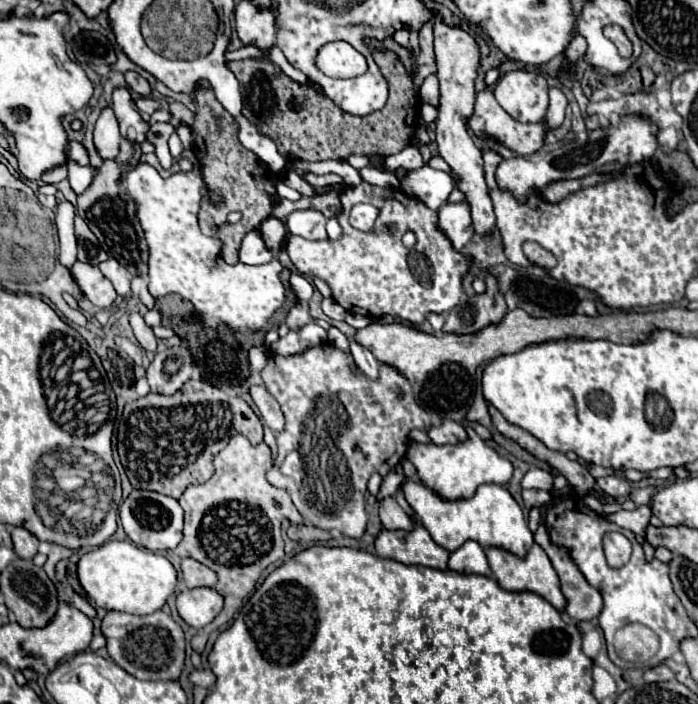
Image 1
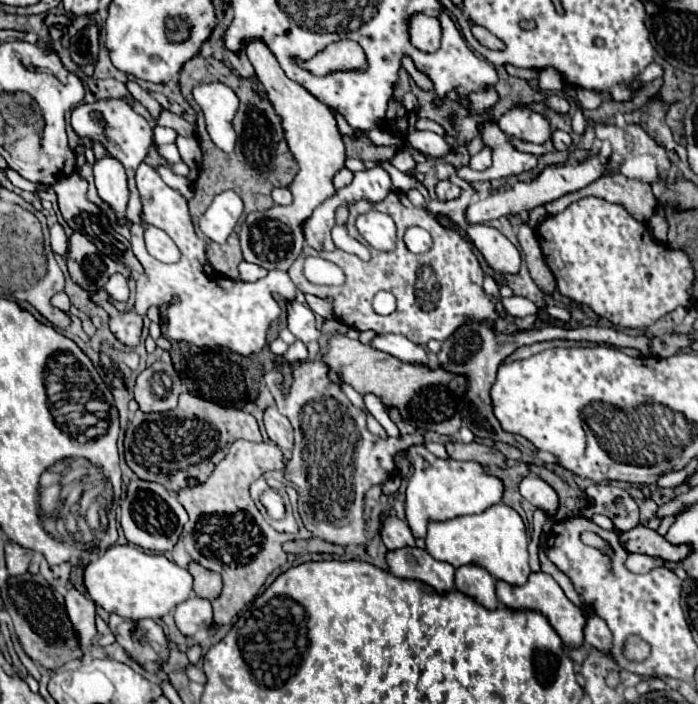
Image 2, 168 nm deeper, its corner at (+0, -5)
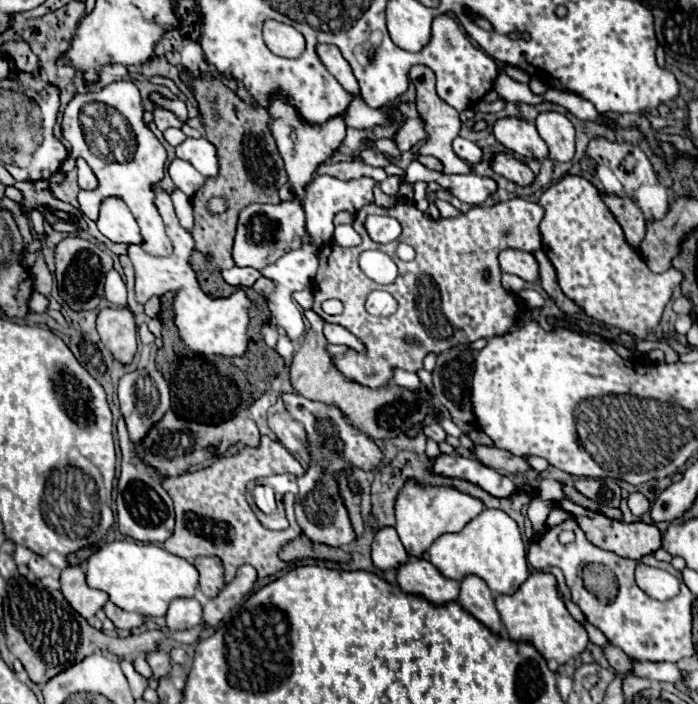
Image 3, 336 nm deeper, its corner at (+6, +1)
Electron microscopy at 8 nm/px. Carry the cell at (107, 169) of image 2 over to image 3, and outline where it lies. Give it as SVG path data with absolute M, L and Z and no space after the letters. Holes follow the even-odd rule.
M106 197L100 205L100 217L98 217L98 229L102 235L106 235L110 241L116 243L140 243L140 229L124 205L120 197Z

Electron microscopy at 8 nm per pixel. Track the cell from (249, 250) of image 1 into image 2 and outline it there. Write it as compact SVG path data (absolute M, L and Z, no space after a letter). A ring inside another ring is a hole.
M246 261L240 263L240 279L242 281L258 281L258 279L266 277L266 273L268 273L266 269L262 269L254 263L246 263Z

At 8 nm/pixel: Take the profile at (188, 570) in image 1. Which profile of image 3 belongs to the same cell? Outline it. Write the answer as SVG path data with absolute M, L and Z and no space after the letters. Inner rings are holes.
M196 557L194 567L200 573L198 589L208 597L216 597L220 593L220 589L224 587L222 563L216 557Z

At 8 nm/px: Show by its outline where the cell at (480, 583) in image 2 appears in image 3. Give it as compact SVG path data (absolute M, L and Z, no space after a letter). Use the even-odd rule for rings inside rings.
M466 575L460 581L460 597L458 603L468 609L478 621L482 621L486 627L490 627L494 633L502 633L502 621L500 615L494 607L494 595L488 589L488 585L476 577L476 575Z

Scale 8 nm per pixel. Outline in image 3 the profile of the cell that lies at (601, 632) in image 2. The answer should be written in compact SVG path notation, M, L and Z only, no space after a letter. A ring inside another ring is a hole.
M608 643L602 651L604 651L604 657L608 659L610 667L612 667L616 673L626 673L626 671L632 667L632 659L630 659L620 647Z

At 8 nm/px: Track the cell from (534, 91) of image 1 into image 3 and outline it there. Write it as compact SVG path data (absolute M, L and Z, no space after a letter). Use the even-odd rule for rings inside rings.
M502 117L494 123L494 137L498 143L502 143L506 149L520 157L534 157L534 159L546 159L548 147L544 139L538 135L538 129L534 123L528 123L520 117Z

